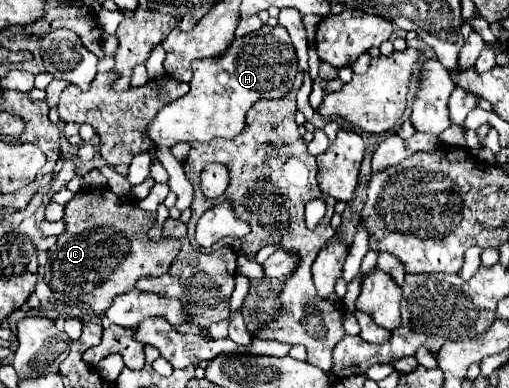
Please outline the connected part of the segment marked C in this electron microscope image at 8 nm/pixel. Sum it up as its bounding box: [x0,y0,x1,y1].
[44,188,180,314]

